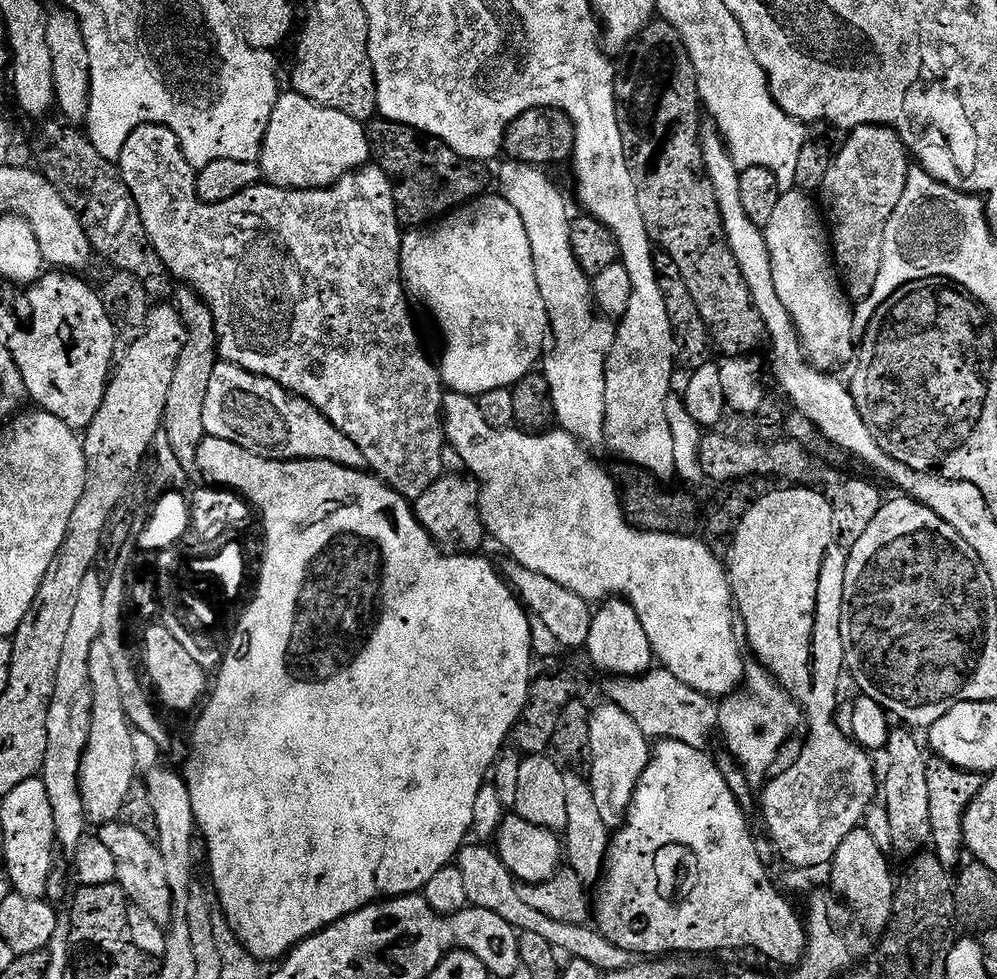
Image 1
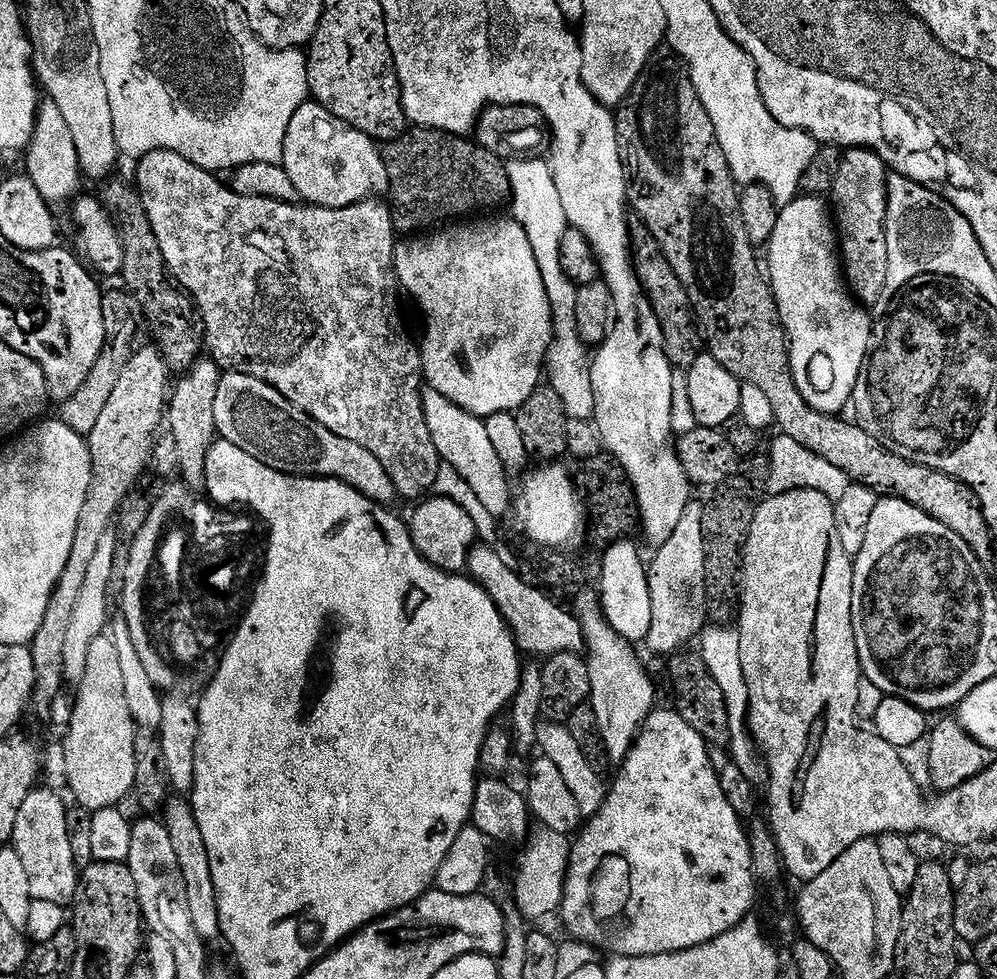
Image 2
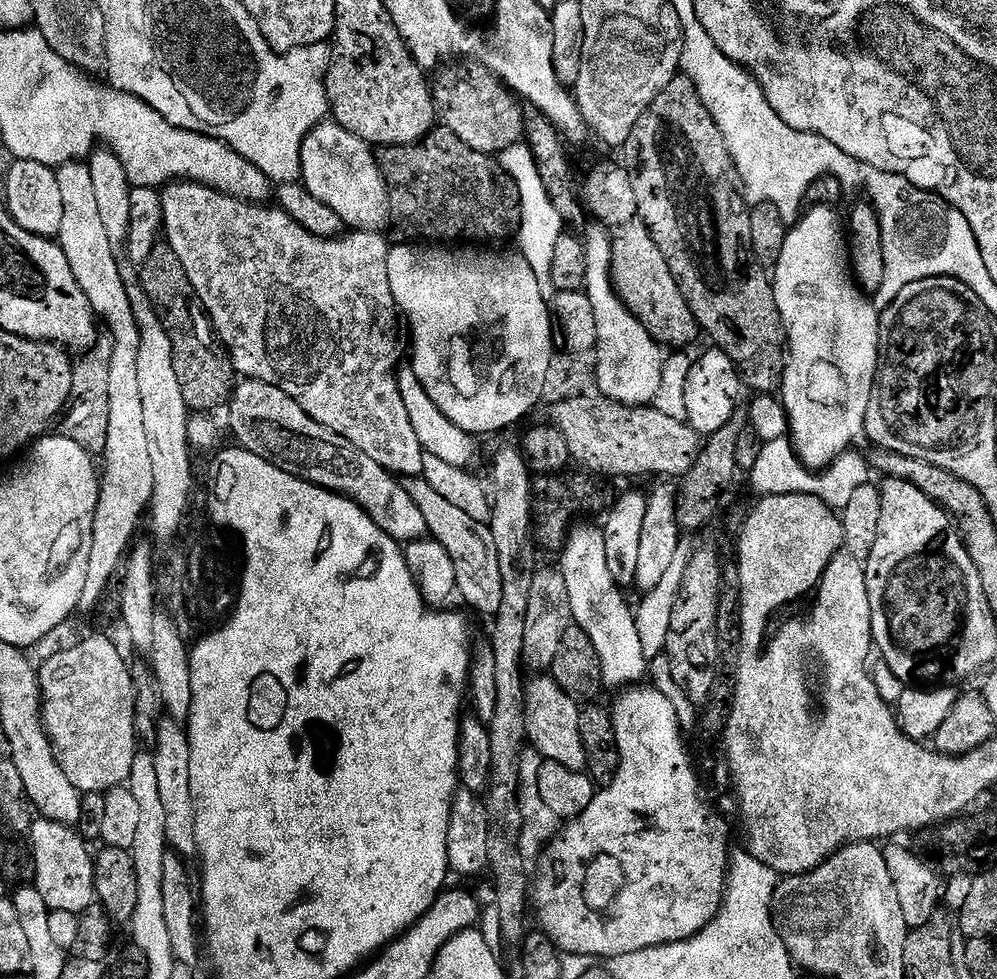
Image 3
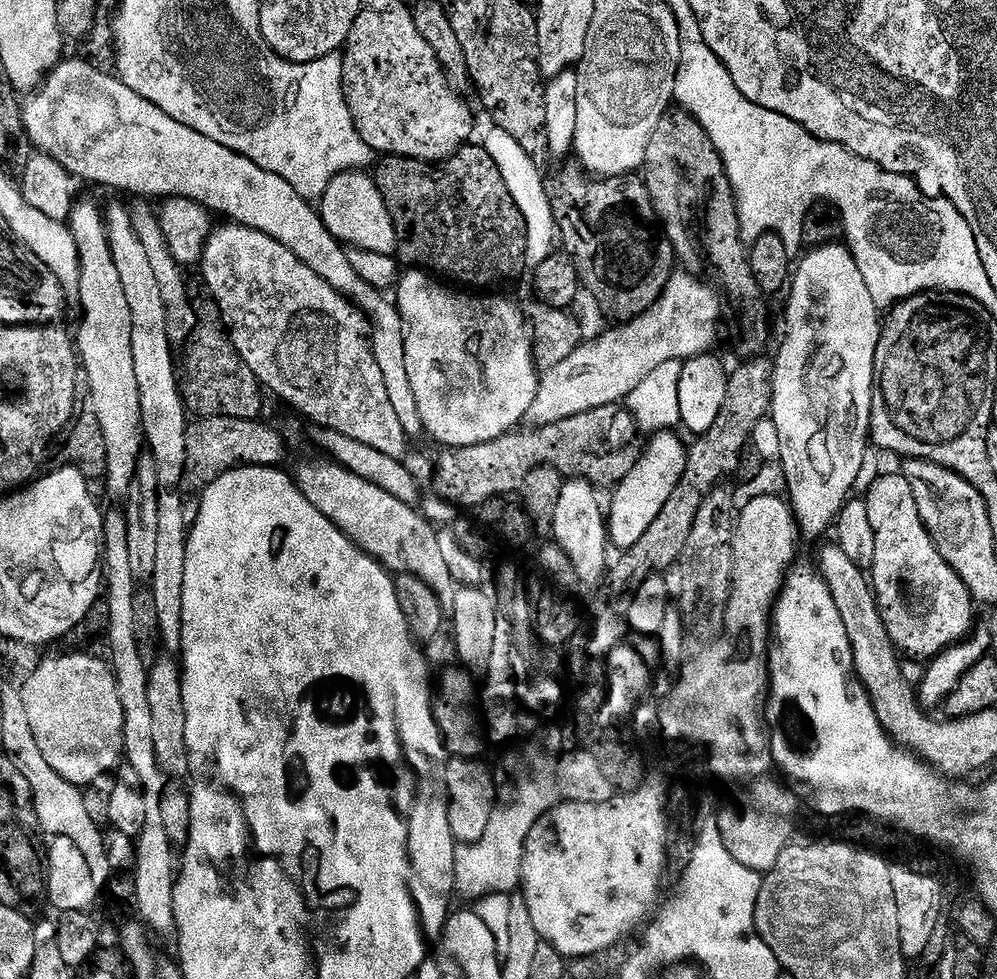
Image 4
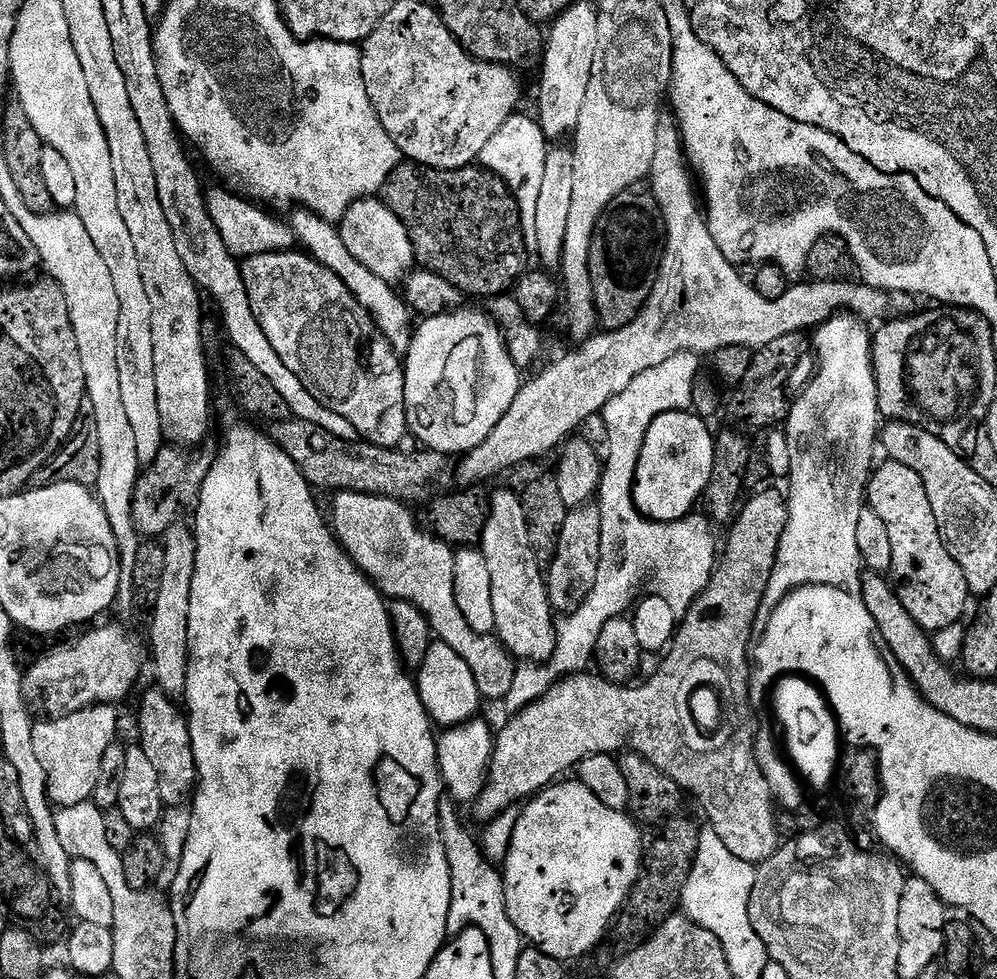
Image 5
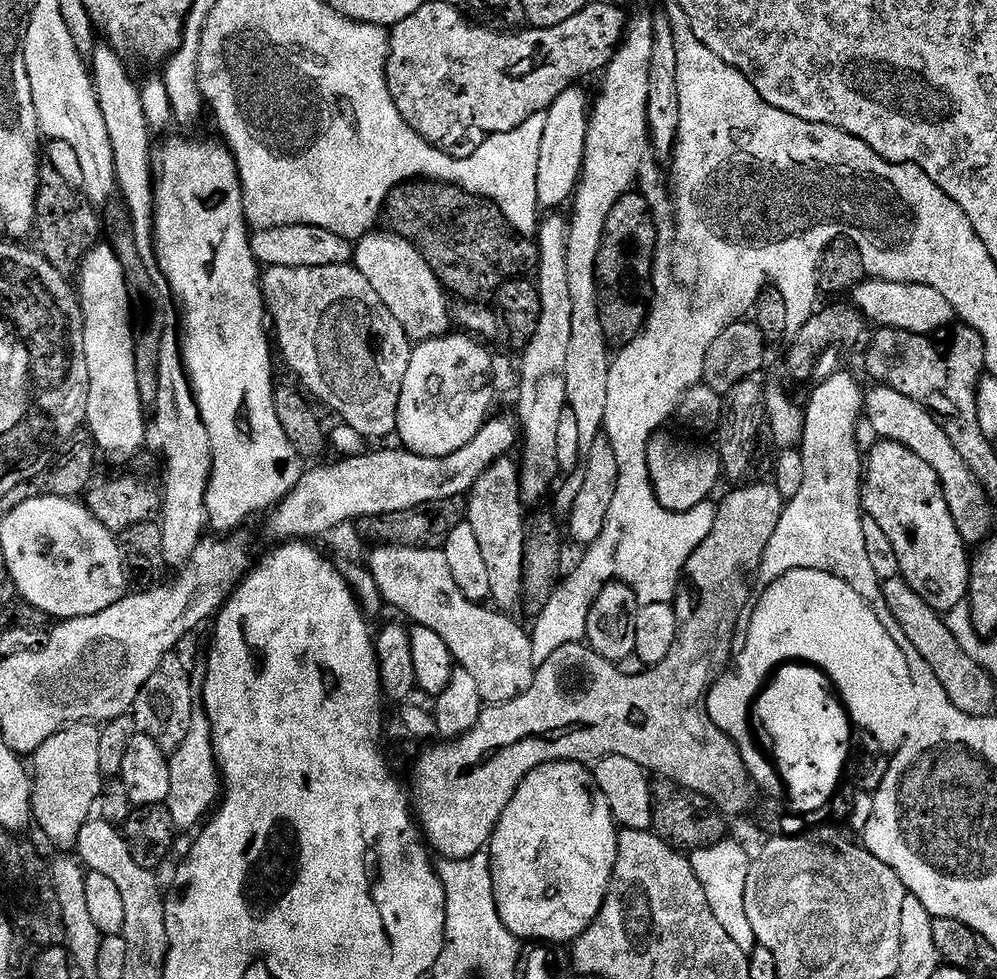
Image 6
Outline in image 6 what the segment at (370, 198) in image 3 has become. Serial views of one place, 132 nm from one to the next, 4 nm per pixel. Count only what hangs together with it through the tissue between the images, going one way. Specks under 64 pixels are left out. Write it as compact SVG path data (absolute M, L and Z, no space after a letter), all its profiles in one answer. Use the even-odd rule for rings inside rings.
M373 230L366 236L361 236L354 244L354 263L356 269L378 290L378 298L386 302L390 314L402 322L402 330L414 342L421 340L437 340L440 336L449 335L454 324L454 312L448 308L449 293L434 270L422 258L415 244L406 242L402 237L391 231Z

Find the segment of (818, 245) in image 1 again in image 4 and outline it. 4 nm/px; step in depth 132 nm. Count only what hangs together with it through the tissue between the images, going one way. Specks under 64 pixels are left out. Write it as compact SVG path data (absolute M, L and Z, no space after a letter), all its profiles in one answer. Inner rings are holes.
M829 242L813 247L804 257L799 257L790 277L788 296L788 337L780 344L780 353L774 356L774 371L772 373L772 410L770 419L778 426L778 436L782 438L782 450L779 463L784 470L786 492L796 514L796 521L805 533L820 536L824 531L835 525L840 511L844 509L853 495L852 487L860 484L859 474L869 459L870 433L872 431L872 394L876 387L876 347L880 341L882 327L881 309L874 306L872 286L862 278L862 270L858 270L858 262L852 256L852 250L844 242Z

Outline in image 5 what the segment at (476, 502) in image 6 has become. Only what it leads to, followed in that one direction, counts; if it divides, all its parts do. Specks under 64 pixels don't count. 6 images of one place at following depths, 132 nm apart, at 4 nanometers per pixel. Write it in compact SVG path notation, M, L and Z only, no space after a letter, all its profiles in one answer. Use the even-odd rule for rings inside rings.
M500 488L496 493L491 493L486 526L480 535L478 547L484 553L486 566L490 569L490 590L494 594L495 635L517 661L548 660L556 649L557 621L554 619L552 603L548 601L548 582L542 571L542 564L540 568L541 557L530 546L530 530L526 530L526 510L522 510L522 502L517 493L512 493L508 488Z

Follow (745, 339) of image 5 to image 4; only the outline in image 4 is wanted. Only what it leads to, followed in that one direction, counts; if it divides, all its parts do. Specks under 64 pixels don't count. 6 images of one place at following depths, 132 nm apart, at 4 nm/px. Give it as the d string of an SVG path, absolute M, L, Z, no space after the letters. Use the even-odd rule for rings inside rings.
M673 271L672 277L666 282L666 290L660 295L658 302L650 306L650 310L633 320L617 323L609 332L604 332L593 340L585 339L578 346L578 350L570 354L570 358L562 358L558 366L543 369L538 394L534 394L534 402L530 406L527 419L533 425L549 424L598 406L620 404L643 380L650 378L650 374L654 374L654 370L658 370L662 362L683 362L692 356L705 355L720 332L720 315L724 312L723 306L720 305L721 293L709 284L699 280L691 271Z

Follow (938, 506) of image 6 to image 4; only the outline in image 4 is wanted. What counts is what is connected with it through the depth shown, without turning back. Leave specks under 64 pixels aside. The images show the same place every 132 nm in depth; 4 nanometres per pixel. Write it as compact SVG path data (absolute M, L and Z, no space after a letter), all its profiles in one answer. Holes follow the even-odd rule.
M880 474L871 481L870 487L872 489L866 493L866 499L871 512L871 522L876 531L876 553L870 565L870 584L875 591L880 613L888 625L893 643L901 653L909 652L912 656L935 658L971 633L974 627L972 595L958 573L944 561L943 554L928 532L928 527L920 516L912 483L903 474Z

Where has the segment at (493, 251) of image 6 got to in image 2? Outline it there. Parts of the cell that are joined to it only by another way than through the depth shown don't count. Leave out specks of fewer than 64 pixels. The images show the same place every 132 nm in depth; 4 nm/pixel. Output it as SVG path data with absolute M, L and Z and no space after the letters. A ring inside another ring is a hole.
M413 127L397 140L387 141L383 145L382 155L388 171L387 195L392 196L392 227L400 234L424 234L437 226L471 217L468 216L471 212L480 212L483 208L500 208L503 204L505 207L512 195L505 161L471 139L454 136L451 132Z

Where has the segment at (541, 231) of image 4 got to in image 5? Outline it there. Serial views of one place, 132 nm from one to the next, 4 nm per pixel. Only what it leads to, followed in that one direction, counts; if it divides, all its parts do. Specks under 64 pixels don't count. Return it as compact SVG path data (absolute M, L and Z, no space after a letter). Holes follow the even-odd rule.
M513 114L486 142L486 150L482 150L479 163L495 176L501 176L508 184L508 189L512 191L512 196L516 200L516 205L520 211L520 225L524 231L524 241L530 250L535 250L538 246L536 232L537 203L542 187L542 173L546 171L546 154L550 147L544 131L540 129L539 123L528 116Z

